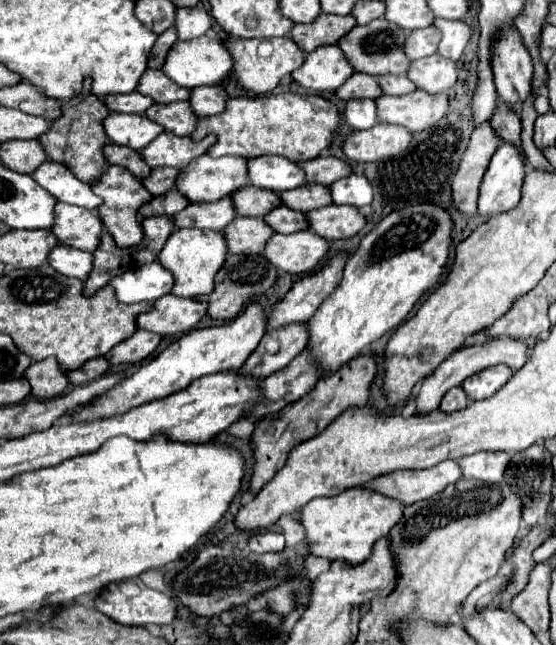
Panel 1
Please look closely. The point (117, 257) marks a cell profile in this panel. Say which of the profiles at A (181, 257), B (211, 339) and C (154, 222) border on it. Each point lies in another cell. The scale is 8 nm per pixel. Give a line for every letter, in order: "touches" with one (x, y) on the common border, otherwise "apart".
A: apart
B: apart
C: touches (132, 258)

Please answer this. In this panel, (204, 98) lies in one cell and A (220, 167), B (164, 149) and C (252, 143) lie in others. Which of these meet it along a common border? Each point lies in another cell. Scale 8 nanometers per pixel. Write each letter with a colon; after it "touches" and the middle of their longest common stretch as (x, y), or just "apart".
A: apart
B: apart
C: touches (217, 113)

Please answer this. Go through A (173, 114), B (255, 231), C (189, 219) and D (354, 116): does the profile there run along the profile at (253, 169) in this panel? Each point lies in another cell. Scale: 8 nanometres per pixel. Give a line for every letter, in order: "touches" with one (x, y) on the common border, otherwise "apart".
A: apart
B: apart
C: apart
D: apart

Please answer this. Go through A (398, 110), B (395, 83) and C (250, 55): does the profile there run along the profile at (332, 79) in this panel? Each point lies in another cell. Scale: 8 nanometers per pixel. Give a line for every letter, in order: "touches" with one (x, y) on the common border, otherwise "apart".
A: apart
B: apart
C: touches (299, 65)

